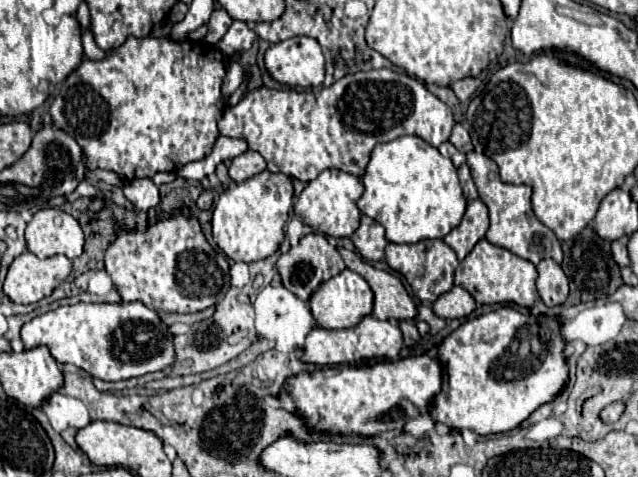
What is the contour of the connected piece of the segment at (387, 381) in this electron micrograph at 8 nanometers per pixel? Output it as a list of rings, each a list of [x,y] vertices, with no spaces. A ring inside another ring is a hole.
[[[409,356],[395,362],[377,362],[373,366],[333,366],[315,372],[303,372],[289,378],[287,394],[295,400],[309,426],[331,434],[371,436],[377,432],[403,430],[405,422],[425,414],[433,396],[441,392],[443,366],[439,358]]]

